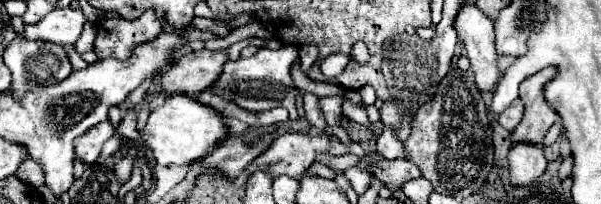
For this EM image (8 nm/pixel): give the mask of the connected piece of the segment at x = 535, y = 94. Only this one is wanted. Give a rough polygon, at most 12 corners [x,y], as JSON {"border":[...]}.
{"border":[[555,68],[519,86],[523,120],[509,142],[539,144],[559,120],[543,98]]}

